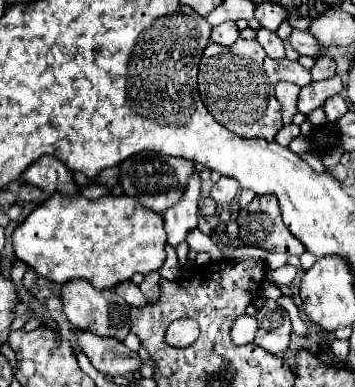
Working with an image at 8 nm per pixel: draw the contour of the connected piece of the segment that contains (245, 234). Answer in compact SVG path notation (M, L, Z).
M255 196L251 204L239 210L237 216L239 238L247 246L259 246L267 252L285 252L301 256L305 252L303 244L291 236L291 230L281 220L279 202L275 196Z

